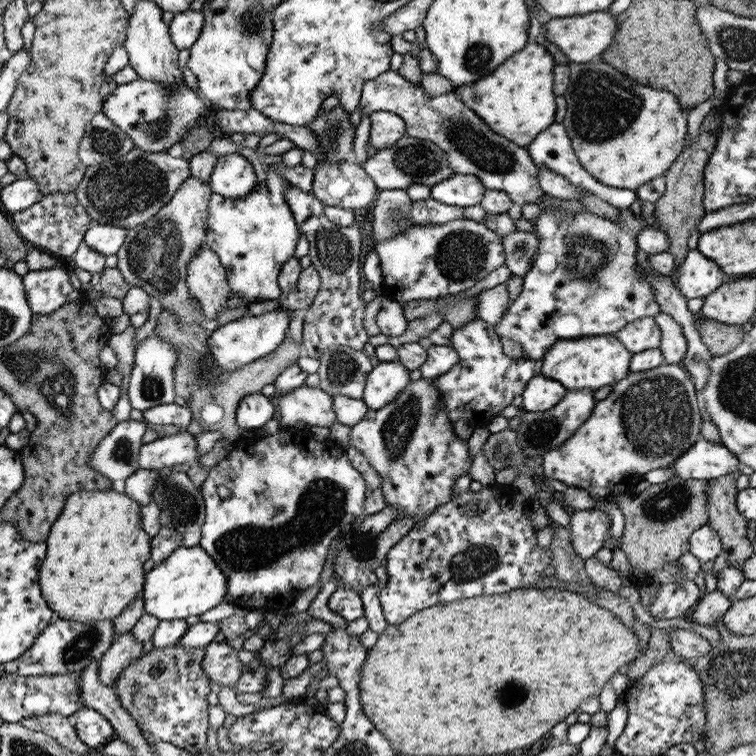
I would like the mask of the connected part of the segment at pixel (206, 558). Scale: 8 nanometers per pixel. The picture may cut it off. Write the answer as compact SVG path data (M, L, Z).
M198 544L190 549L181 546L161 565L154 566L146 574L144 588L140 593L144 599L146 614L151 614L160 621L186 619L188 616L200 616L226 600L226 583L221 568Z

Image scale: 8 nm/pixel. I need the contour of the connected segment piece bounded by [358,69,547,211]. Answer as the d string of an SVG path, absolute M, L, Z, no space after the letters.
M388 70L374 80L366 80L362 86L361 114L363 118L376 111L397 114L405 122L406 136L437 144L446 154L454 174L474 175L488 190L506 193L514 204L538 204L541 211L547 207L541 203L545 192L539 183L539 170L531 161L525 147L496 134L471 108L458 97L457 90L439 96L426 97L420 84L411 84L398 72Z

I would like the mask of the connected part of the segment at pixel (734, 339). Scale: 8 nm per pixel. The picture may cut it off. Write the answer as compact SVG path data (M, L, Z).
M699 317L698 328L702 342L708 347L713 356L724 356L734 350L745 335L742 325L730 325Z

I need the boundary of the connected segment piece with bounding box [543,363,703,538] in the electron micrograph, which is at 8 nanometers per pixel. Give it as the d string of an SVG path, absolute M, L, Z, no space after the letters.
M662 364L650 370L628 373L626 378L615 383L611 392L594 405L591 416L578 428L578 431L560 447L543 456L546 481L558 480L568 487L577 487L588 492L595 507L605 510L611 516L611 538L621 538L625 518L619 507L620 498L633 496L636 485L643 481L647 472L668 468L684 452L703 437L703 418L698 409L697 392L687 370L677 364Z

